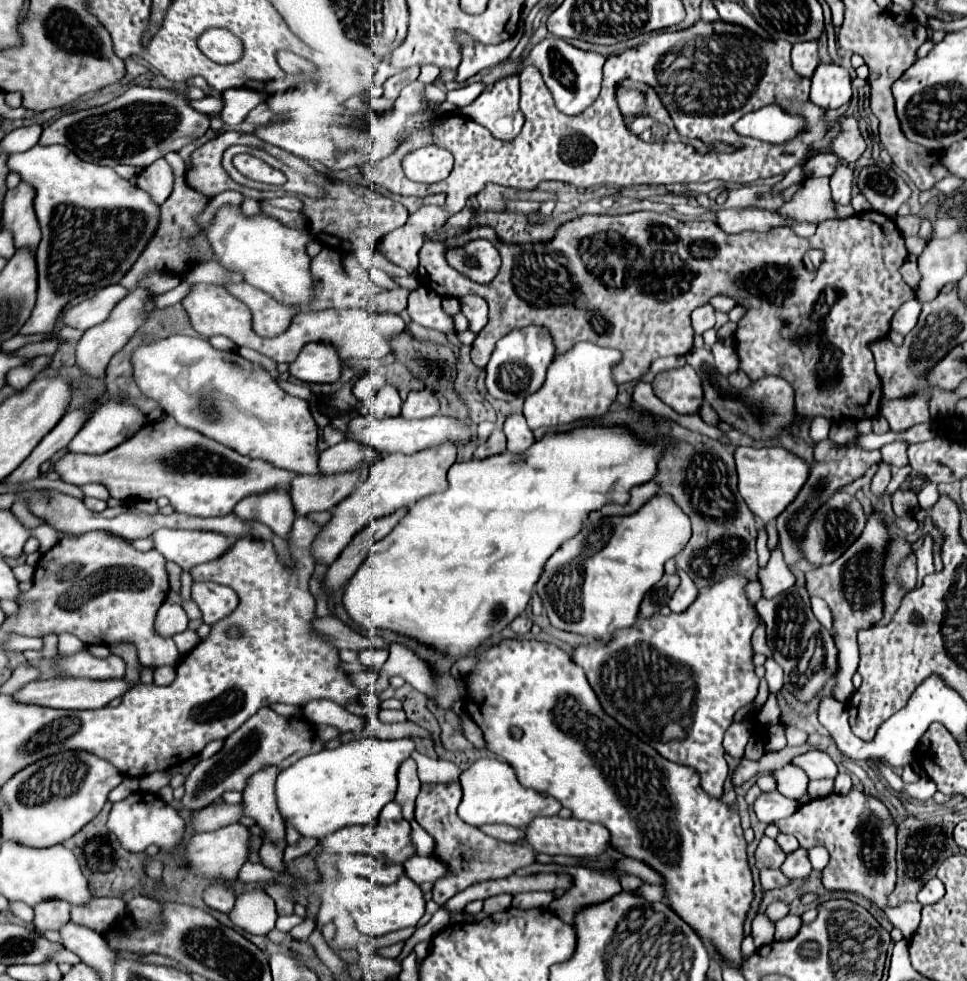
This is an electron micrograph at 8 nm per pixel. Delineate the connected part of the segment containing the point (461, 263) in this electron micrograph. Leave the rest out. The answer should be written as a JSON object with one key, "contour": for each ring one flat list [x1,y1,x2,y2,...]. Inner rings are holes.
{"contour":[[475,239,463,247,451,249,447,253,447,261,453,265,453,269,477,283,493,281,501,267,499,251,487,239],[467,259,471,259,473,265,467,265]]}

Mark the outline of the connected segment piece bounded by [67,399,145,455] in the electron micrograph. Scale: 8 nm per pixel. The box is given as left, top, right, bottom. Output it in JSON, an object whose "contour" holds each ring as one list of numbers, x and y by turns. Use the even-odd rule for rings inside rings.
{"contour":[[113,399,95,409,83,429,67,445,67,451,101,455,133,437,133,433,137,433,143,423,145,415,137,407,129,405,127,401]]}

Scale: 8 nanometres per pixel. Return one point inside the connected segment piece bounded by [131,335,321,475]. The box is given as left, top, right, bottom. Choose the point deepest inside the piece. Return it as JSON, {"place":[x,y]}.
{"place":[220,394]}

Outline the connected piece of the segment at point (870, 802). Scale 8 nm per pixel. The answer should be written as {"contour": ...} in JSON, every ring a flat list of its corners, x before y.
{"contour":[[851,789,847,795,831,793,823,799,813,799,801,805,791,817,781,819,775,825,781,829,781,833,795,835,805,849,823,845,829,851,831,861,823,869,823,885,829,891,849,891,863,895,887,915,894,928,903,931,905,939,911,939,921,920,922,906,918,901,894,908,887,905,887,897,893,893,897,881,897,823,879,799,857,789]]}

